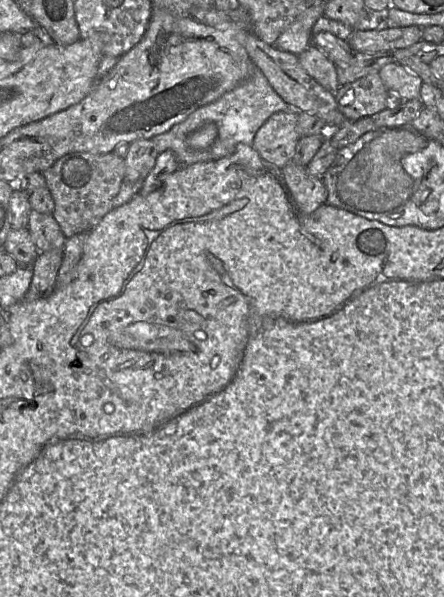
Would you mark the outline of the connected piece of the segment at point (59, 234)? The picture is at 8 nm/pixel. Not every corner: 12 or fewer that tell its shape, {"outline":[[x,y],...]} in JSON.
{"outline":[[31,210],[27,227],[39,252],[64,248],[52,213]]}

